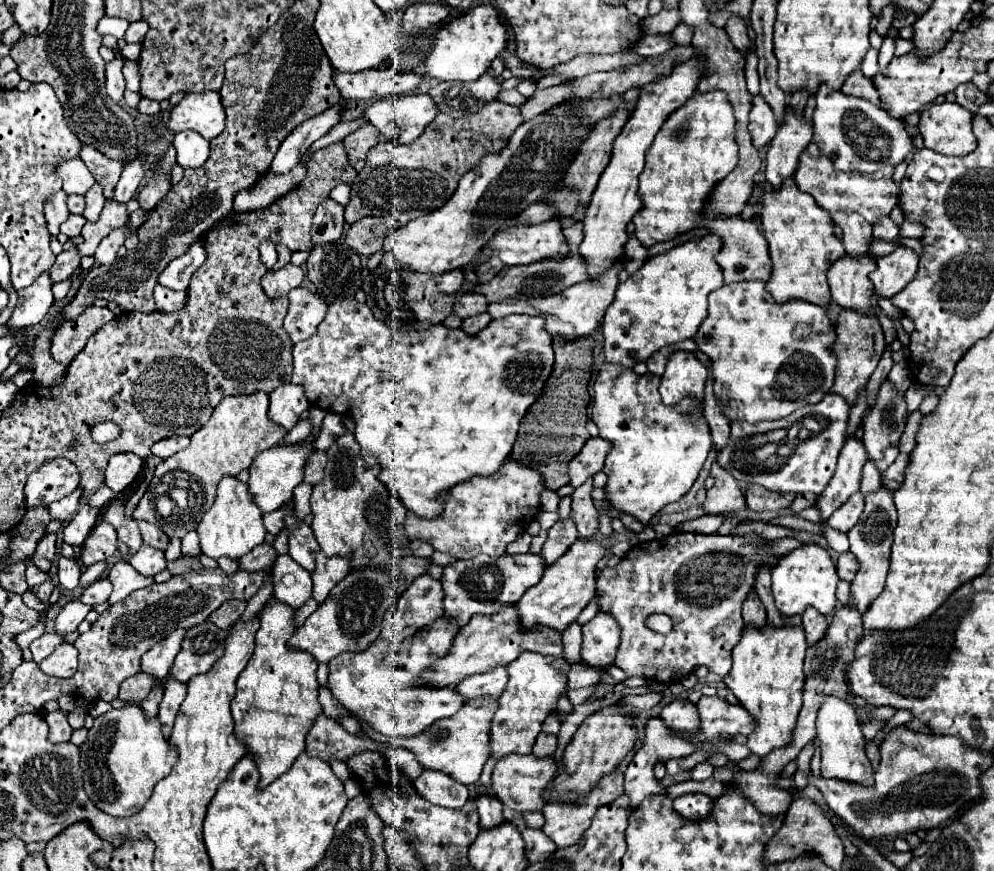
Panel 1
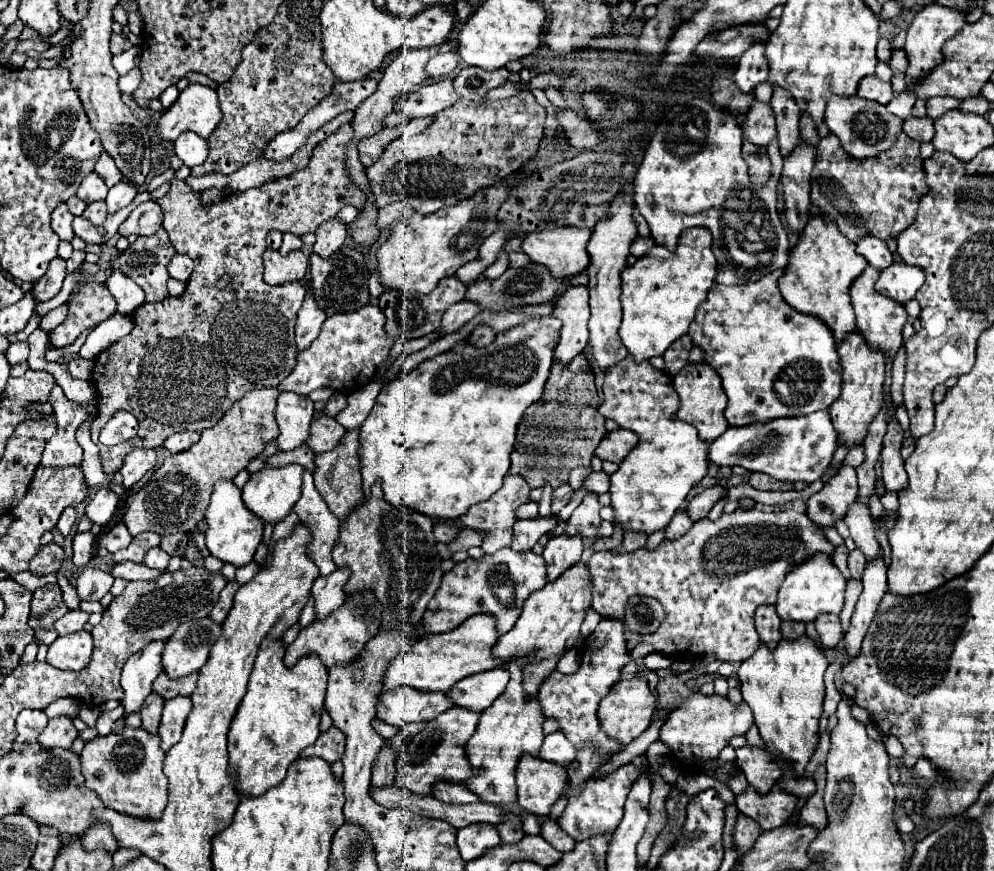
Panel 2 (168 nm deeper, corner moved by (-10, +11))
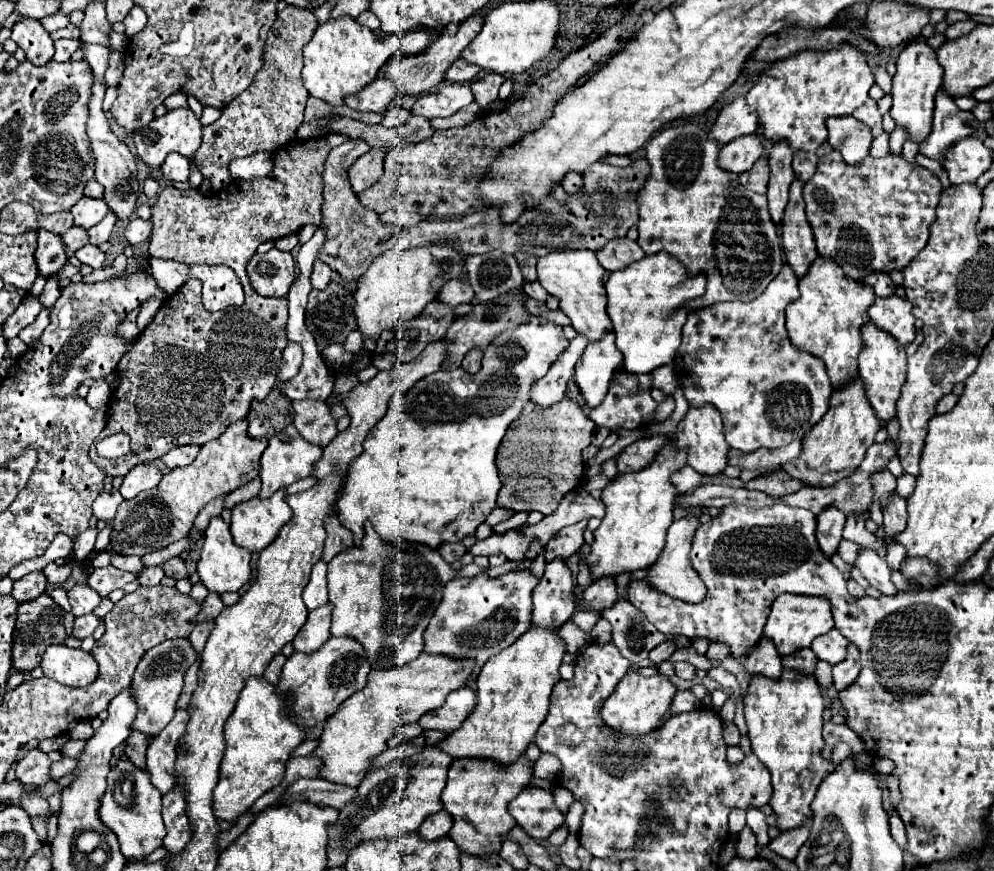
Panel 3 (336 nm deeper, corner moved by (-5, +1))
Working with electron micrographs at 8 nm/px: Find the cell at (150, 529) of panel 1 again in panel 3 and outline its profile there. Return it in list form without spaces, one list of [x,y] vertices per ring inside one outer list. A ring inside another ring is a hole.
[[[172,557],[172,559],[164,561],[160,567],[164,569],[164,573],[166,573],[168,577],[174,577],[174,579],[188,577],[188,573],[186,573],[186,567],[184,567],[184,561],[182,561],[180,557]]]

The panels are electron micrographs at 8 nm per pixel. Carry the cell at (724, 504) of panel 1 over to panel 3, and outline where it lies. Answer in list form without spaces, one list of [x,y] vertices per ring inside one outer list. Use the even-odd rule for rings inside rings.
[[[694,513],[684,515],[682,519],[674,521],[672,527],[668,529],[668,539],[664,545],[664,551],[660,553],[660,559],[650,567],[650,573],[646,579],[652,579],[652,585],[658,591],[664,591],[676,599],[688,601],[688,603],[700,603],[706,597],[706,587],[702,583],[702,579],[696,575],[696,571],[692,571],[692,565],[688,563],[688,551],[692,547],[692,539],[696,529],[700,527],[700,517]]]

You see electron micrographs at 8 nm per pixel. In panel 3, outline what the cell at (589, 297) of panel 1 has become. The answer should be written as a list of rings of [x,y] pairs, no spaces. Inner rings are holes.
[[[578,333],[570,341],[570,345],[560,353],[560,357],[550,365],[548,373],[532,385],[530,399],[534,403],[548,407],[566,395],[568,381],[574,375],[574,365],[580,359],[586,345],[588,345],[588,339],[582,333]]]

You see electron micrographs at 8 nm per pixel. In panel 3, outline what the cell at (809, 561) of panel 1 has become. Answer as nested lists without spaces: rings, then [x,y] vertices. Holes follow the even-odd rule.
[[[782,593],[772,603],[772,611],[770,611],[766,627],[764,627],[764,637],[772,639],[776,643],[776,649],[780,655],[790,655],[796,649],[810,647],[812,639],[828,633],[832,627],[834,627],[832,605],[826,597]]]

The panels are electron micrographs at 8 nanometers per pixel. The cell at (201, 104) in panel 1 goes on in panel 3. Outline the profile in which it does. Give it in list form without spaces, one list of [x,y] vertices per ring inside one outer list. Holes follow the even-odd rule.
[[[190,107],[172,109],[166,115],[158,117],[158,119],[152,119],[152,123],[148,123],[148,127],[142,127],[140,131],[134,131],[134,143],[136,143],[136,149],[138,149],[138,157],[144,163],[148,163],[152,169],[158,169],[164,163],[166,155],[172,153],[172,151],[178,151],[186,157],[194,155],[194,151],[202,143],[202,123]]]

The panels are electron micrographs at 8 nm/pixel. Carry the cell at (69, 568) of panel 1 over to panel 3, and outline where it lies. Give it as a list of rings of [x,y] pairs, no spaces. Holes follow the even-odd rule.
[[[86,529],[84,533],[80,533],[80,537],[74,539],[74,559],[76,561],[84,561],[90,555],[96,543],[96,535],[98,535],[98,529]]]

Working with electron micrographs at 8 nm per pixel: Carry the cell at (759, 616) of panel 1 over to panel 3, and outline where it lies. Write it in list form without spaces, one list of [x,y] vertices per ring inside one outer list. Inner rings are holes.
[[[762,637],[758,641],[758,645],[746,657],[746,669],[750,675],[764,675],[764,677],[772,677],[772,679],[780,677],[782,663],[780,663],[776,645],[770,639]]]

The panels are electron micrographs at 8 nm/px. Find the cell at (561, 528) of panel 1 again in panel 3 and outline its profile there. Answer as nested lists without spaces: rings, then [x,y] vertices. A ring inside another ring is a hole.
[[[564,559],[546,563],[544,575],[534,589],[534,613],[532,623],[540,627],[556,629],[566,623],[574,613],[572,603],[572,573]]]

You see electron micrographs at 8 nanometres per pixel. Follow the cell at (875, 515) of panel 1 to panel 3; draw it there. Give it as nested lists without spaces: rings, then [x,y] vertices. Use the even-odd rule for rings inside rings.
[[[850,643],[846,659],[840,661],[840,663],[836,663],[834,669],[832,669],[834,687],[836,689],[848,687],[848,683],[854,683],[854,679],[856,679],[858,673],[860,673],[860,651]]]

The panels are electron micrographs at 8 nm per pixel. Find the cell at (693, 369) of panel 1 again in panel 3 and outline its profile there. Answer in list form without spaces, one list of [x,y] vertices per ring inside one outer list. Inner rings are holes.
[[[714,405],[690,407],[688,413],[682,417],[682,421],[678,423],[676,443],[680,443],[680,447],[688,447],[688,465],[694,467],[696,471],[704,471],[708,475],[724,471],[726,455],[728,455],[730,447],[724,439],[724,427],[722,427],[720,411],[716,411]]]

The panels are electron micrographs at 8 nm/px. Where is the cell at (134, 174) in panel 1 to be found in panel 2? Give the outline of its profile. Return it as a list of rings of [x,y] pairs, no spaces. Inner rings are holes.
[[[121,181],[121,183],[117,183],[115,187],[111,187],[111,189],[109,189],[109,195],[107,195],[107,199],[105,199],[105,203],[107,203],[107,213],[117,213],[119,209],[127,207],[127,205],[135,199],[137,191],[139,191],[139,189],[137,189],[135,185],[131,185],[131,183],[127,183],[127,181]]]

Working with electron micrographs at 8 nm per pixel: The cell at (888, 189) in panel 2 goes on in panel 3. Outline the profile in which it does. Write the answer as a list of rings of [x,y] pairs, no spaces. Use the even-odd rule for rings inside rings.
[[[830,151],[828,155],[818,159],[818,169],[810,183],[804,185],[804,203],[806,215],[814,231],[816,247],[820,255],[834,257],[836,263],[844,267],[844,273],[852,279],[864,279],[868,271],[892,271],[904,267],[912,255],[922,251],[928,241],[928,227],[936,219],[936,205],[940,197],[942,185],[936,175],[918,167],[916,163],[908,163],[902,155],[888,153],[880,159],[868,157],[864,163],[848,165],[844,163],[838,151]]]

